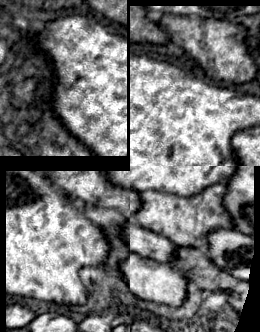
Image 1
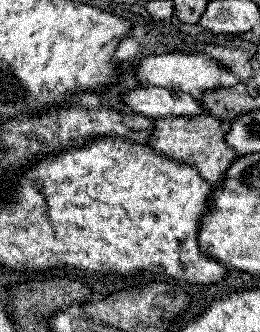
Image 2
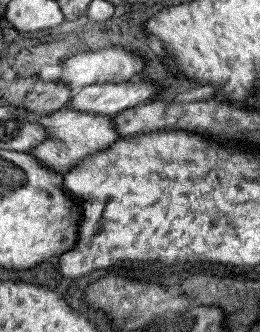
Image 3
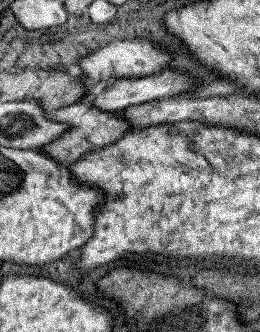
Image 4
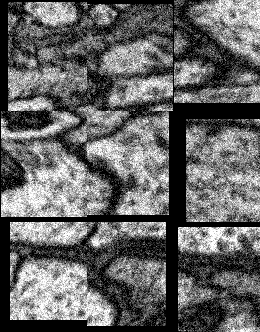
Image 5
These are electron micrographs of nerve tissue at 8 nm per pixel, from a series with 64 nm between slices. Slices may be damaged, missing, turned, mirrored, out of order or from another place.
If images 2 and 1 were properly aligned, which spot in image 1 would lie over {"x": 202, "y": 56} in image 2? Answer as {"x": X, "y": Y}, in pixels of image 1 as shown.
{"x": 141, "y": 296}

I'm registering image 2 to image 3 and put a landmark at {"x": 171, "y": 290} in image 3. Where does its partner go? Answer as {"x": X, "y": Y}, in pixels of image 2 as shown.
{"x": 88, "y": 290}

